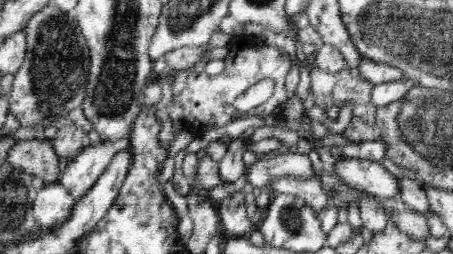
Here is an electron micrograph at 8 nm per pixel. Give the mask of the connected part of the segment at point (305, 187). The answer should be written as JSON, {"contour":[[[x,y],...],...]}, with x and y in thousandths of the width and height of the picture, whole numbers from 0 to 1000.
{"contour":[[[687,587],[682,626],[691,657],[691,701],[673,709],[656,709],[625,693],[611,701],[607,717],[594,724],[594,744],[600,764],[629,760],[640,768],[658,768],[693,827],[700,862],[709,850],[709,835],[722,811],[722,752],[709,736],[709,697],[713,677],[713,638],[704,606]]]}

